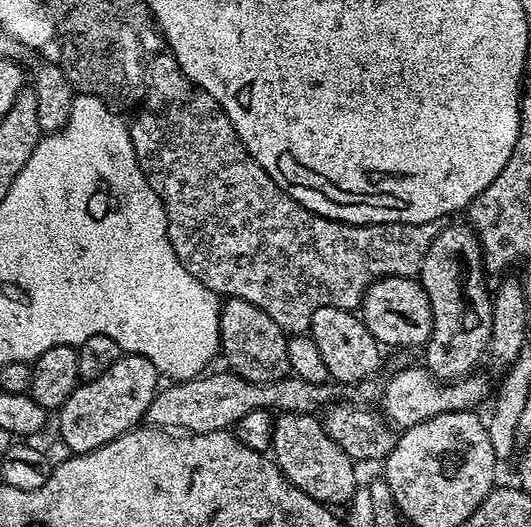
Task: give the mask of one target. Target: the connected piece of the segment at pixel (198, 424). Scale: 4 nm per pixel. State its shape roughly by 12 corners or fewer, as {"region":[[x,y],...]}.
{"region":[[205,372],[158,389],[144,421],[170,432],[236,427],[256,410],[316,415],[332,381]]}

